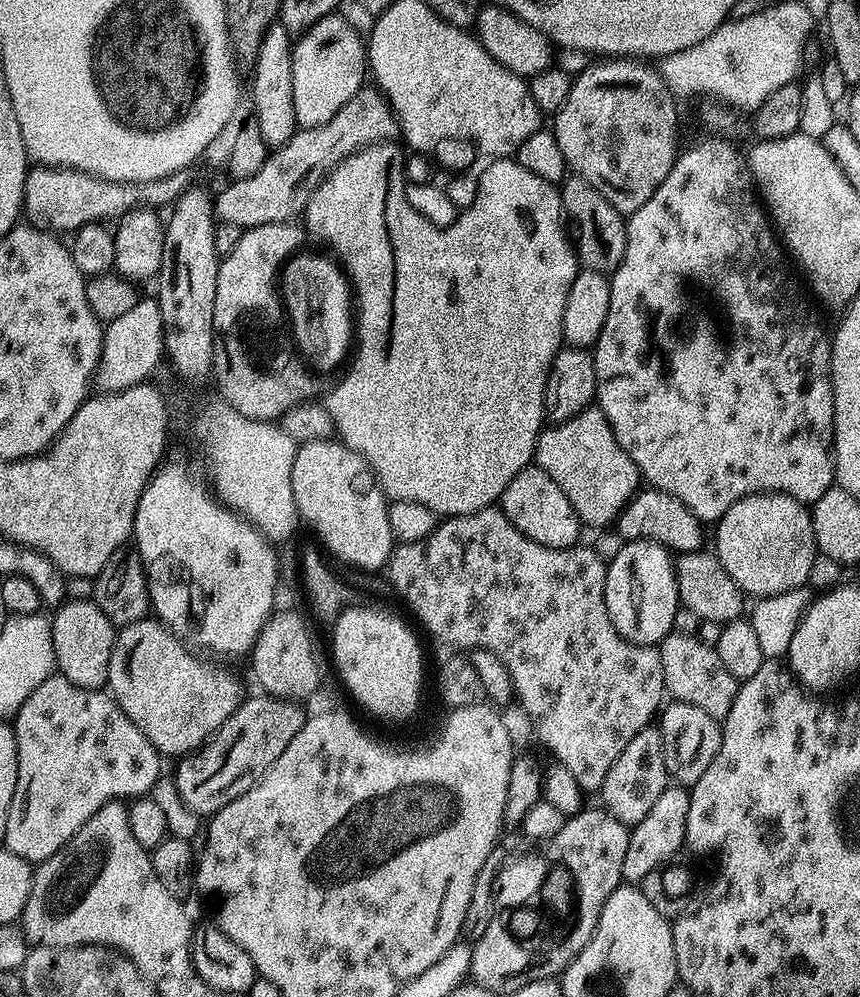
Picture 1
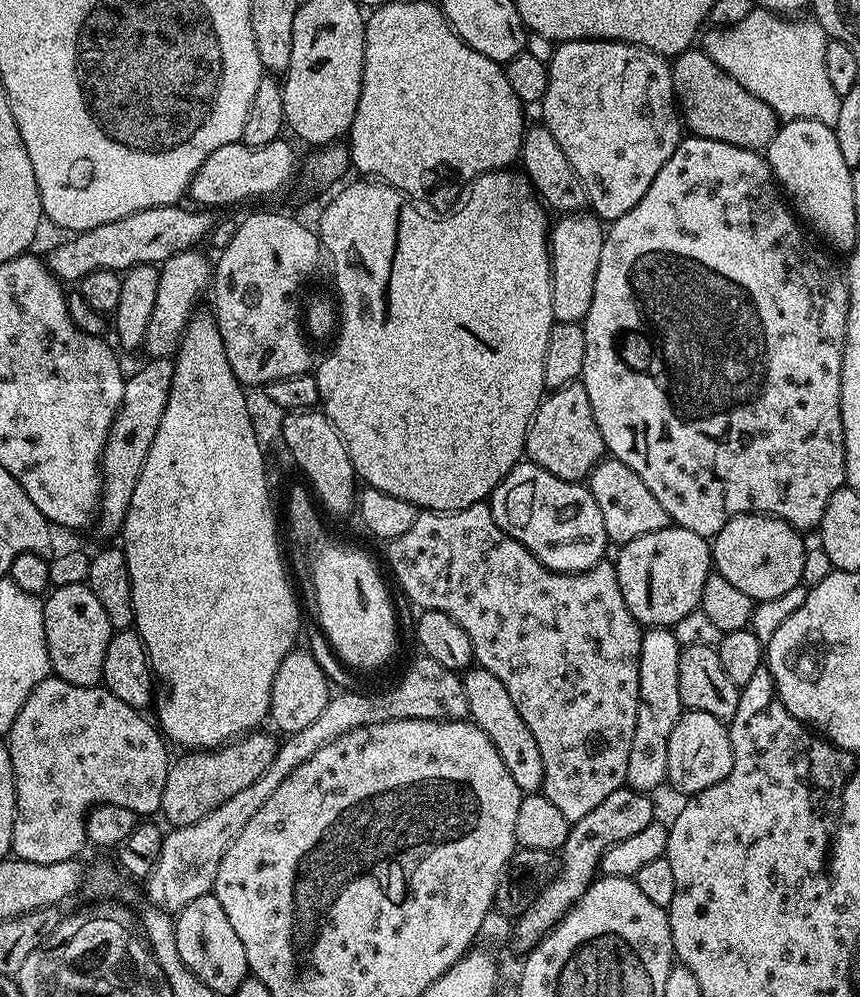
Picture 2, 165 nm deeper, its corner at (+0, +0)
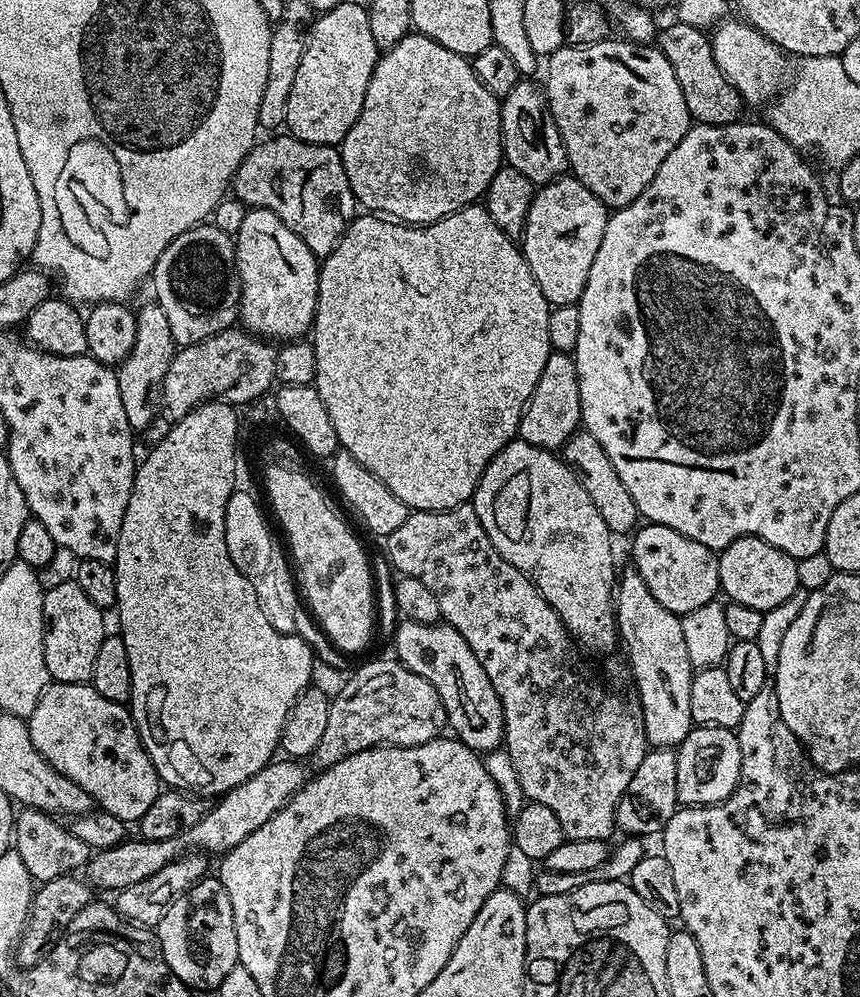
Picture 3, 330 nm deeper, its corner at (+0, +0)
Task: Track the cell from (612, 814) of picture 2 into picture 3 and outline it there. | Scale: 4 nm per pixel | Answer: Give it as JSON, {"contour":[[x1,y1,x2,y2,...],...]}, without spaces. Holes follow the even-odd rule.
{"contour":[[652,748,642,758,627,793,616,808,616,828,629,837,644,838,647,832,659,833,669,818,681,807,678,798,678,762,671,748]]}

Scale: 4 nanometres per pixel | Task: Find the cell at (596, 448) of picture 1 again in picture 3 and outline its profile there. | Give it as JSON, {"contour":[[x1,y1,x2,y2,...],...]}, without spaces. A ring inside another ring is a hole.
{"contour":[[553,351,552,356,546,358,546,366,542,369,538,384,534,386,534,394,528,399,528,405,524,407,520,419,519,439,539,448,560,450,581,424,576,361,567,352]]}

